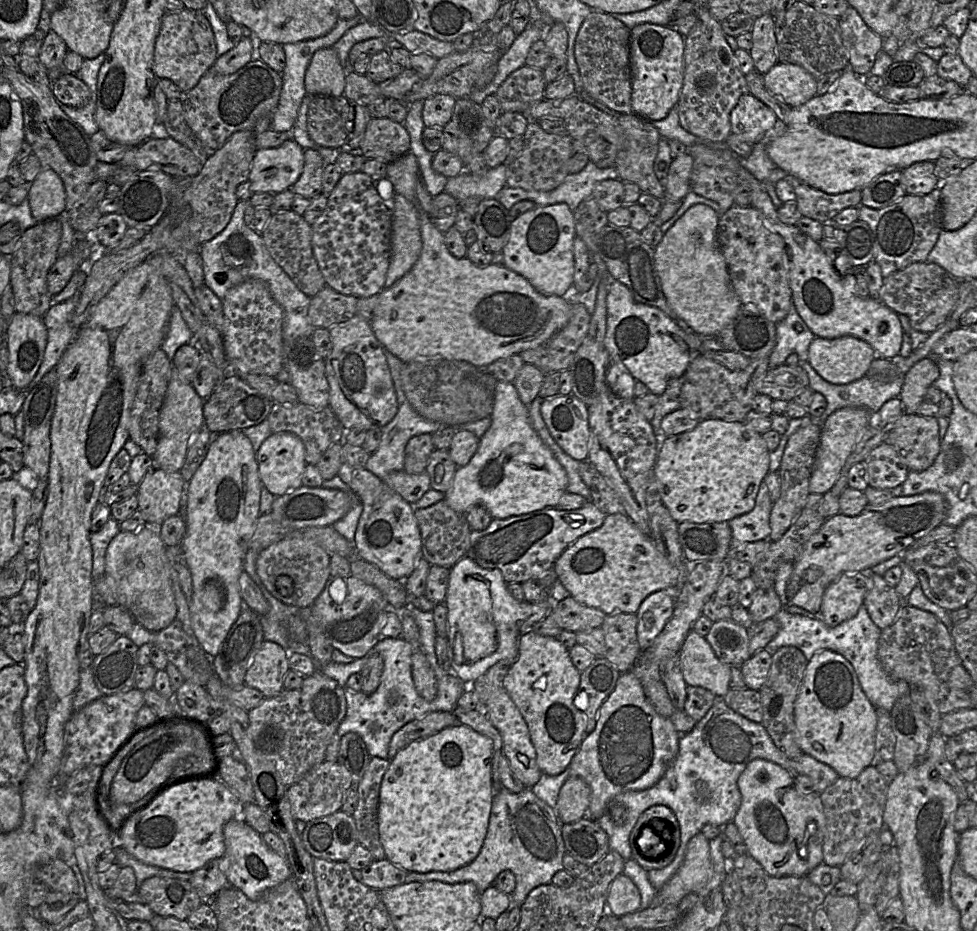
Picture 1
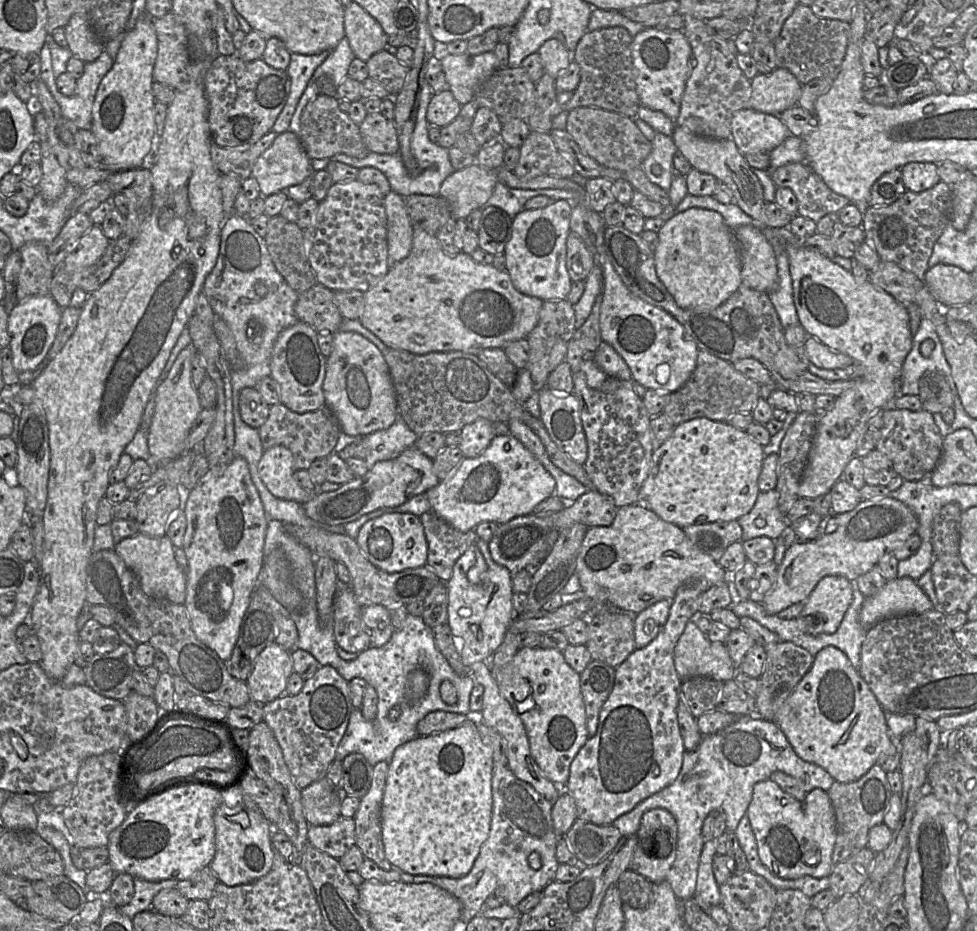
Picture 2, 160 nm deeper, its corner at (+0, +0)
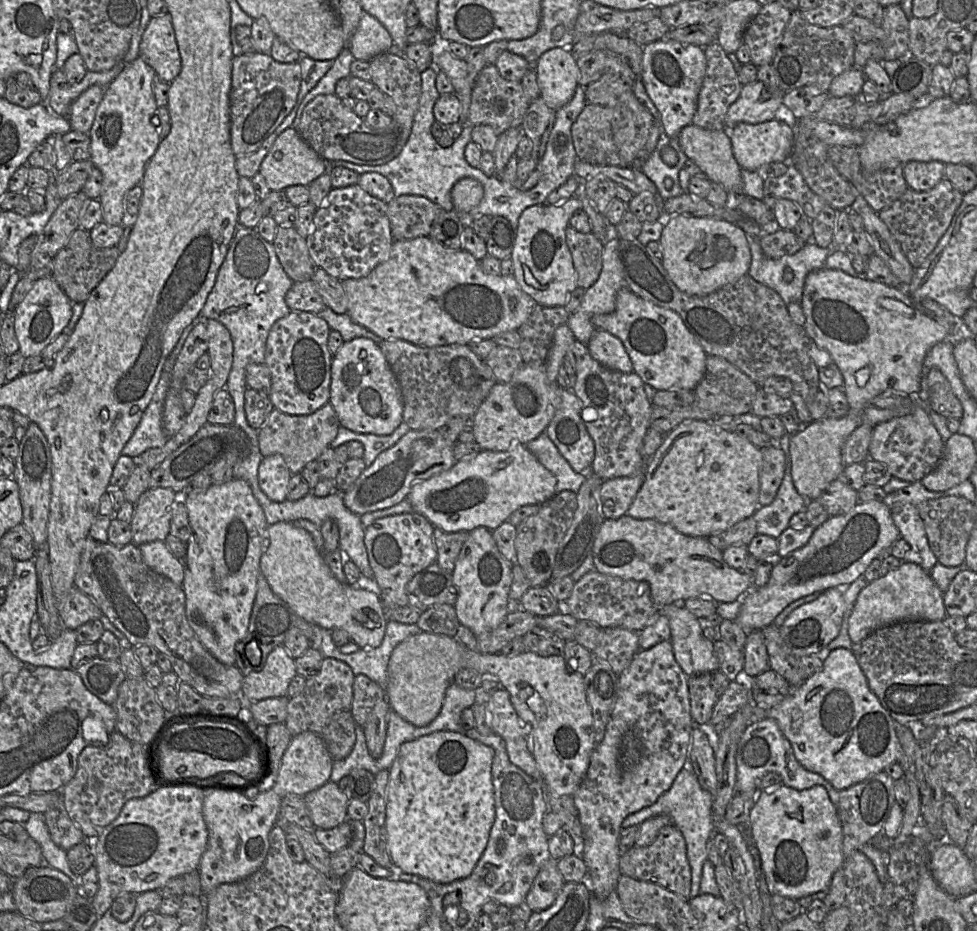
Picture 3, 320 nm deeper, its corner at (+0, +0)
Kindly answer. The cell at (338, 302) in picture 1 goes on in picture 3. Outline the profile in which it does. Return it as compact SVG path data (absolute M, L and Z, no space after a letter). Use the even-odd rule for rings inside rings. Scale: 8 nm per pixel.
M312 280L294 282L285 296L291 311L321 313L327 305Z

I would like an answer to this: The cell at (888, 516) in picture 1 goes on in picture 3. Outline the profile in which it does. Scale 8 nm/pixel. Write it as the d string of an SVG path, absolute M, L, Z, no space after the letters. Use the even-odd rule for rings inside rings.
M882 501L858 502L843 515L830 516L817 527L808 543L782 557L763 587L752 587L741 598L741 609L734 620L746 631L762 630L790 603L831 588L844 588L864 574L874 558L887 554L900 538L888 506Z

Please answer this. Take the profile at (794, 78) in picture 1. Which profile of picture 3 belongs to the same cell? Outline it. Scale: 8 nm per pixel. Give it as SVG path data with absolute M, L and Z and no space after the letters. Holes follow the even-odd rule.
M761 81L743 85L738 99L726 113L725 129L733 129L741 122L759 124L775 119L783 104L784 93L780 88L770 88Z

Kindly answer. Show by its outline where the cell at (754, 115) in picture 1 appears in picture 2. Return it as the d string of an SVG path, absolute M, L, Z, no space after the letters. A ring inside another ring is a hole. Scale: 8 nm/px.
M745 107L732 117L731 138L743 155L769 153L789 135L792 134L778 115Z

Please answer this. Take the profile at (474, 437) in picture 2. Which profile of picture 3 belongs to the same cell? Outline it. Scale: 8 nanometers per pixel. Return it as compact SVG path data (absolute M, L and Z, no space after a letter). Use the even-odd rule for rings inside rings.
M522 364L507 383L496 383L490 390L487 398L480 405L471 419L471 427L475 442L482 451L502 452L510 449L514 444L527 444L544 433L553 419L560 405L560 389L557 383L548 380L545 373L545 365Z

